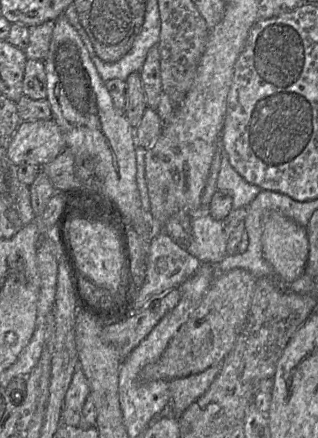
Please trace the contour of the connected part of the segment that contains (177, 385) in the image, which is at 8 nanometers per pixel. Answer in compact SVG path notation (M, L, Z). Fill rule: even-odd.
M216 364L200 373L170 380L170 407L174 413L181 414L197 401L208 390L220 370L221 364Z

